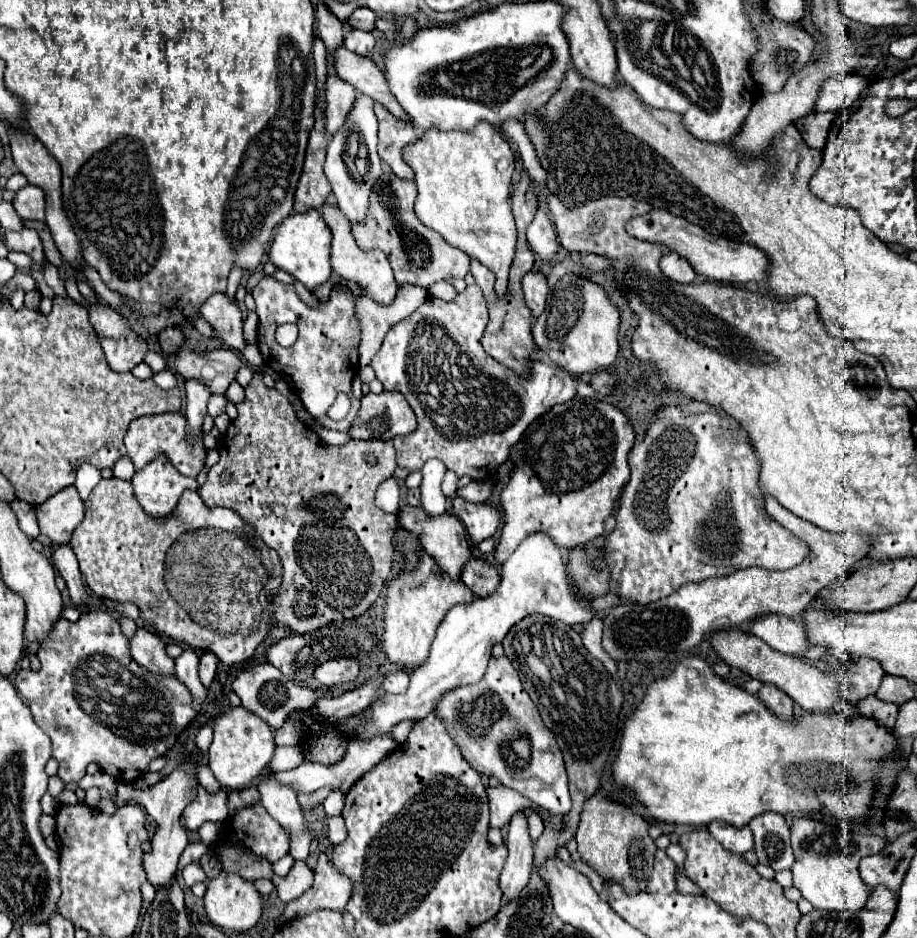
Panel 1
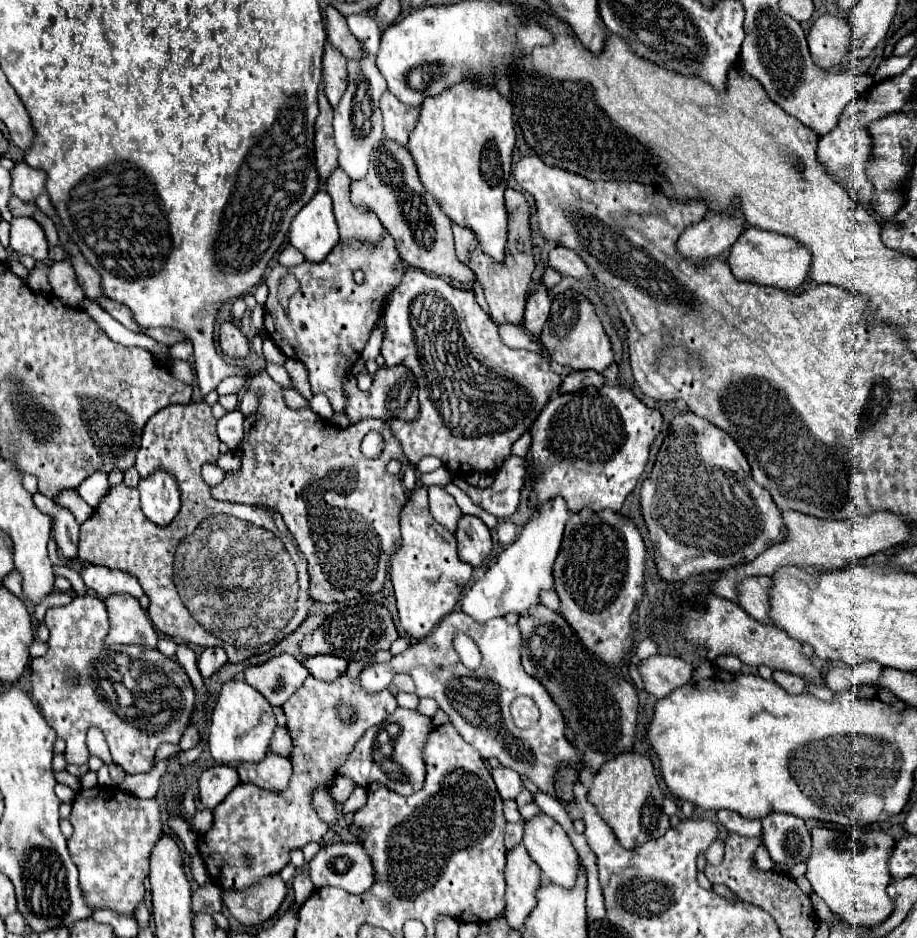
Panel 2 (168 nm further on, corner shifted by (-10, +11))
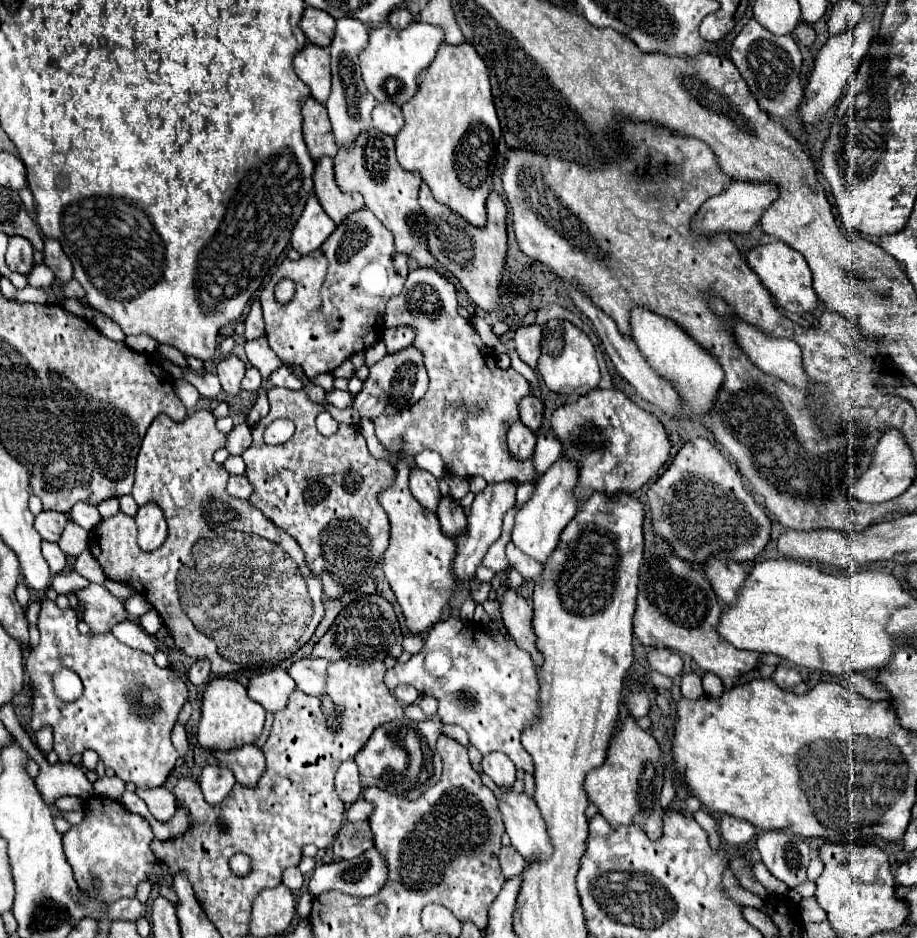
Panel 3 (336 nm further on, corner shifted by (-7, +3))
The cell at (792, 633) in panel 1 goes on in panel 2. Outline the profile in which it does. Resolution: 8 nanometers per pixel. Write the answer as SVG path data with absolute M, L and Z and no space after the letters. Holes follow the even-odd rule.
M749 576L741 582L741 596L737 604L755 620L767 624L769 620L769 576Z

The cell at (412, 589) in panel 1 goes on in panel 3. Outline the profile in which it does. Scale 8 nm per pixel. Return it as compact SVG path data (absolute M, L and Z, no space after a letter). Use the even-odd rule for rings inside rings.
M400 458L396 470L396 482L390 486L390 490L384 490L380 494L380 504L390 518L390 546L384 552L382 570L396 594L398 604L402 606L408 632L424 634L440 620L448 600L456 592L456 574L452 566L456 558L456 544L442 534L438 518L430 516L430 512L426 512L410 494L410 468L404 458Z

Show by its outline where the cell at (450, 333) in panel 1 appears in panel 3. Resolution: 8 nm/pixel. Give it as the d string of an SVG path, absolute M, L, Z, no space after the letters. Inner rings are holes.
M416 268L408 274L404 284L404 292L394 296L384 312L384 327L398 328L398 326L412 326L416 338L412 346L416 346L424 354L424 366L430 376L428 392L422 400L412 404L408 410L394 414L394 416L378 416L374 420L378 440L388 448L390 454L398 456L416 456L422 450L434 450L442 456L448 474L472 478L482 476L488 484L498 484L504 480L528 482L534 478L534 468L530 462L516 462L510 460L506 448L506 434L512 424L520 422L518 402L524 396L532 394L532 386L528 380L518 374L514 368L502 370L496 364L492 350L482 342L476 328L458 314L458 300L456 300L456 286L442 276L438 270L430 268Z

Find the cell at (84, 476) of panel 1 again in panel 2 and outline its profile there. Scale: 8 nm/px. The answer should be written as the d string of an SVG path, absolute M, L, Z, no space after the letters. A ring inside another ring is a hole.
M95 472L89 478L83 480L83 484L77 488L79 496L91 506L97 508L99 500L103 500L105 492L109 492L109 484L107 484L107 476L103 472Z

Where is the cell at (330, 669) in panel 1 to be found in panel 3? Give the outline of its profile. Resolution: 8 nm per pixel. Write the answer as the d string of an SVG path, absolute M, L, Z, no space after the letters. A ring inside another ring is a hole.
M304 658L294 662L288 672L290 676L296 680L296 690L302 690L306 694L318 696L322 700L322 704L332 702L326 694L326 668L328 668L328 660L322 658Z

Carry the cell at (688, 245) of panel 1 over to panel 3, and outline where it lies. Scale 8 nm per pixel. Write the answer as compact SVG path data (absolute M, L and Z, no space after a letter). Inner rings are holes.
M768 242L768 244L758 244L748 250L746 254L748 266L758 274L760 282L770 290L770 294L776 298L776 304L782 306L788 312L810 312L818 306L818 296L812 288L812 270L806 262L806 258L790 248L784 242Z

